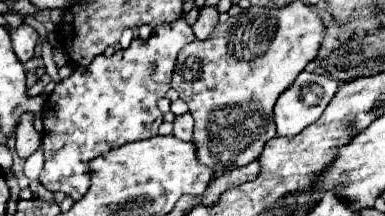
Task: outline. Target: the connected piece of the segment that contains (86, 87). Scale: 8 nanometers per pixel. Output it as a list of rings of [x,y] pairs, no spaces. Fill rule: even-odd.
[[[181,18],[173,24],[163,24],[155,30],[147,42],[141,38],[133,38],[127,50],[117,50],[113,56],[99,54],[87,68],[75,68],[75,72],[55,84],[55,90],[45,98],[43,106],[43,152],[45,152],[45,166],[41,172],[39,182],[51,192],[65,192],[73,200],[79,200],[89,188],[89,168],[87,162],[107,150],[119,148],[127,142],[145,140],[157,136],[157,128],[163,122],[163,114],[157,108],[159,98],[171,88],[171,76],[175,68],[175,60],[179,50],[193,42],[195,34],[191,26]]]

